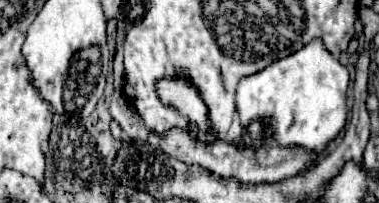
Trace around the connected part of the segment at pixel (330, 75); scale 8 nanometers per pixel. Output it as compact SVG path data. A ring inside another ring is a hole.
M313 39L297 53L239 81L235 101L241 127L245 129L253 121L263 121L271 133L269 141L273 145L299 147L319 155L346 125L347 85L349 71L319 39Z

